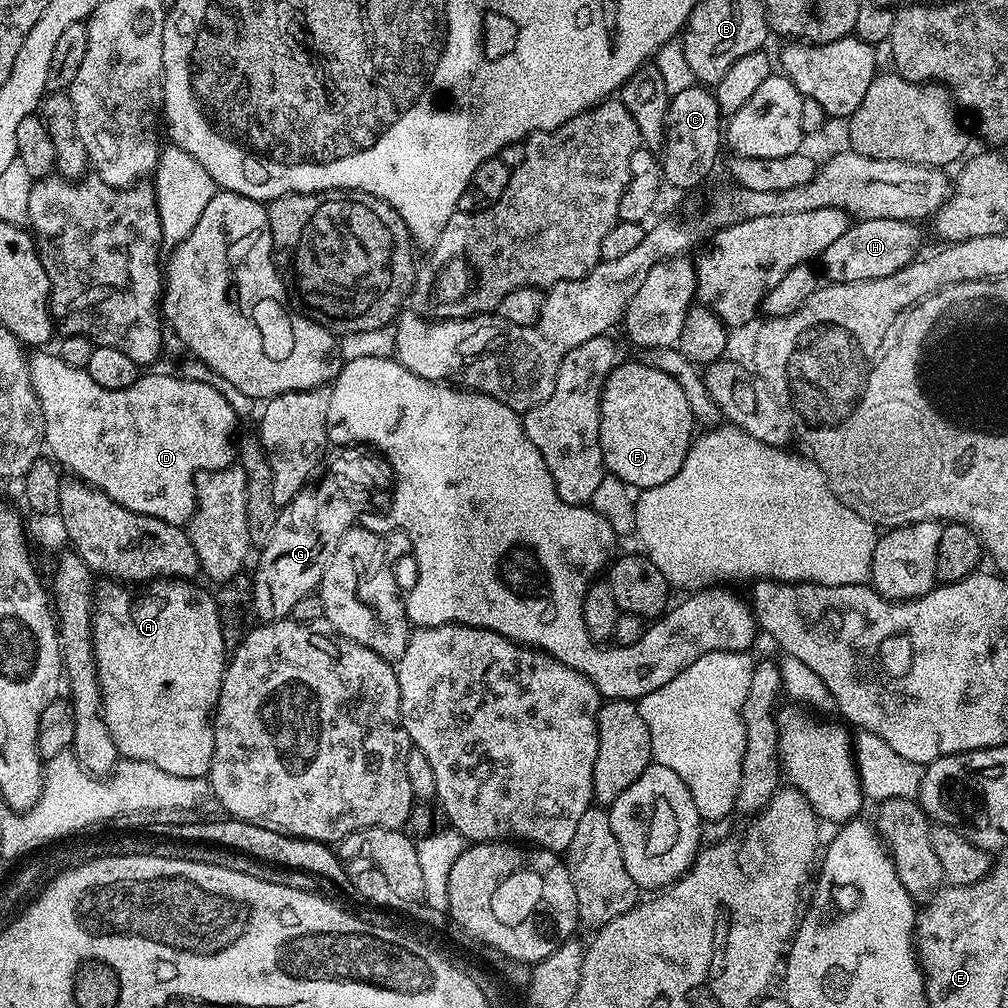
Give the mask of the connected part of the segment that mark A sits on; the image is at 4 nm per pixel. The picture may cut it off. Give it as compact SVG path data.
M161 578L151 581L135 596L131 587L120 582L104 582L94 592L94 607L92 609L92 642L94 658L98 666L98 682L100 683L100 707L104 713L104 721L110 730L110 738L114 738L116 751L123 759L150 762L150 766L158 766L158 770L166 770L166 774L178 774L182 778L207 777L212 765L214 754L214 734L212 733L212 718L216 711L216 703L220 697L220 687L224 677L226 651L223 646L222 630L219 628L218 610L211 591L203 592L198 585L192 584L188 578Z

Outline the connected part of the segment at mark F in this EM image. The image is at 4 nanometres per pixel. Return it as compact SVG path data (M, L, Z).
M617 363L600 395L600 445L604 467L629 489L662 486L682 470L694 439L694 419L682 386L650 363Z

